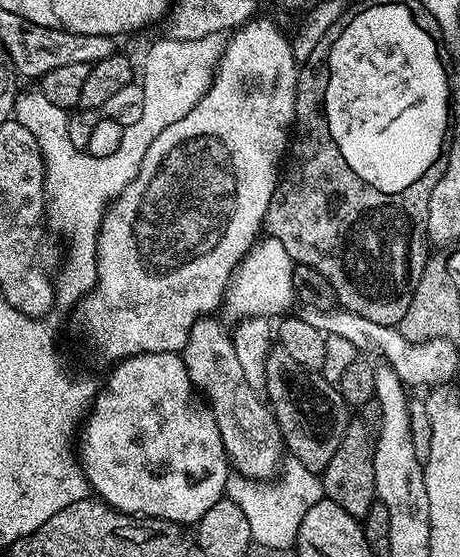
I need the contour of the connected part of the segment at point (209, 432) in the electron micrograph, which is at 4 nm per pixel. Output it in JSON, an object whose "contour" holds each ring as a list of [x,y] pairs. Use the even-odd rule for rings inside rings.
{"contour":[[[179,352],[139,353],[133,357],[125,357],[123,361],[115,362],[111,368],[108,378],[102,381],[102,388],[93,400],[86,424],[78,433],[78,458],[81,468],[88,477],[91,492],[104,504],[109,505],[112,509],[117,509],[120,513],[135,513],[138,517],[157,517],[185,527],[191,526],[200,521],[202,515],[206,515],[206,511],[210,511],[210,507],[214,507],[214,503],[222,500],[230,476],[230,462],[224,450],[222,435],[218,435],[218,423],[214,419],[211,407],[192,386],[192,380],[186,371],[186,363]]]}

